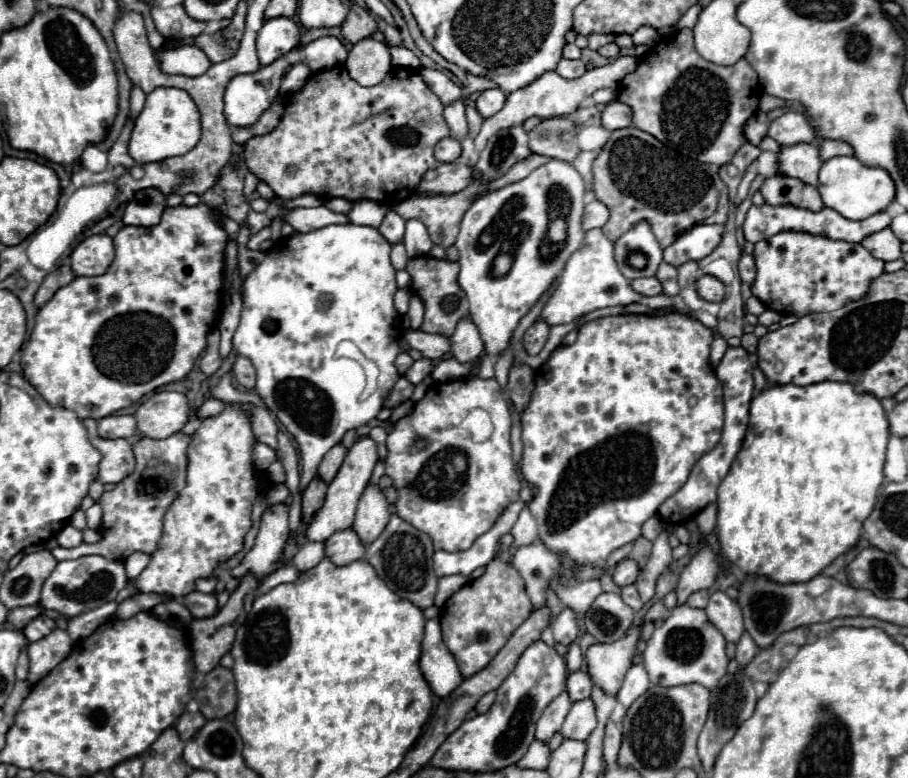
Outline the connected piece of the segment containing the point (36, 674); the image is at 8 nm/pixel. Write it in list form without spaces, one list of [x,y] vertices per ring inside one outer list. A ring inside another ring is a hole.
[[[54,629],[48,633],[48,637],[42,637],[40,641],[28,643],[28,657],[30,657],[30,675],[28,683],[34,685],[42,677],[46,677],[68,653],[72,651],[72,639],[66,631]]]

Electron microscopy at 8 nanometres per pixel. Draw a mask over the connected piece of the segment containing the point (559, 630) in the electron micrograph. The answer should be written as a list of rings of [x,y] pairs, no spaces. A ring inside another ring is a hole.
[[[564,607],[560,611],[560,615],[552,621],[552,631],[554,631],[554,639],[558,643],[564,643],[564,645],[570,645],[578,639],[578,633],[580,633],[580,627],[578,627],[578,619],[576,619],[576,613],[570,609],[570,607]]]

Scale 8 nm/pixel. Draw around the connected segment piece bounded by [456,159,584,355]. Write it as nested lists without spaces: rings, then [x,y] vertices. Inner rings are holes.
[[[552,159],[550,163],[538,167],[522,181],[482,195],[466,211],[456,239],[456,247],[460,251],[458,283],[470,301],[470,317],[480,329],[486,353],[500,355],[508,347],[518,321],[560,275],[568,257],[576,249],[580,249],[584,239],[582,213],[584,181],[572,165],[558,159]],[[552,217],[566,219],[568,237],[564,247],[552,259],[542,261],[540,245],[546,237]],[[500,253],[508,253],[514,257],[514,269],[510,269],[510,273],[506,273],[504,277],[494,277],[492,261]]]

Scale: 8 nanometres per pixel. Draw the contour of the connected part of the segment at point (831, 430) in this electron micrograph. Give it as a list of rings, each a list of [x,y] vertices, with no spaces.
[[[822,381],[822,383],[812,383],[808,387],[796,387],[796,385],[772,385],[764,391],[760,391],[752,403],[750,403],[750,425],[746,439],[742,443],[740,453],[736,455],[728,475],[720,483],[717,489],[717,533],[720,541],[720,549],[724,559],[730,563],[738,565],[742,573],[746,575],[766,575],[768,579],[776,583],[804,583],[816,577],[818,573],[824,571],[838,555],[846,553],[856,545],[860,539],[860,529],[862,521],[872,513],[878,489],[884,481],[884,455],[886,455],[886,445],[890,437],[890,425],[884,413],[884,407],[880,399],[872,393],[858,393],[852,383],[838,383],[838,381]]]

